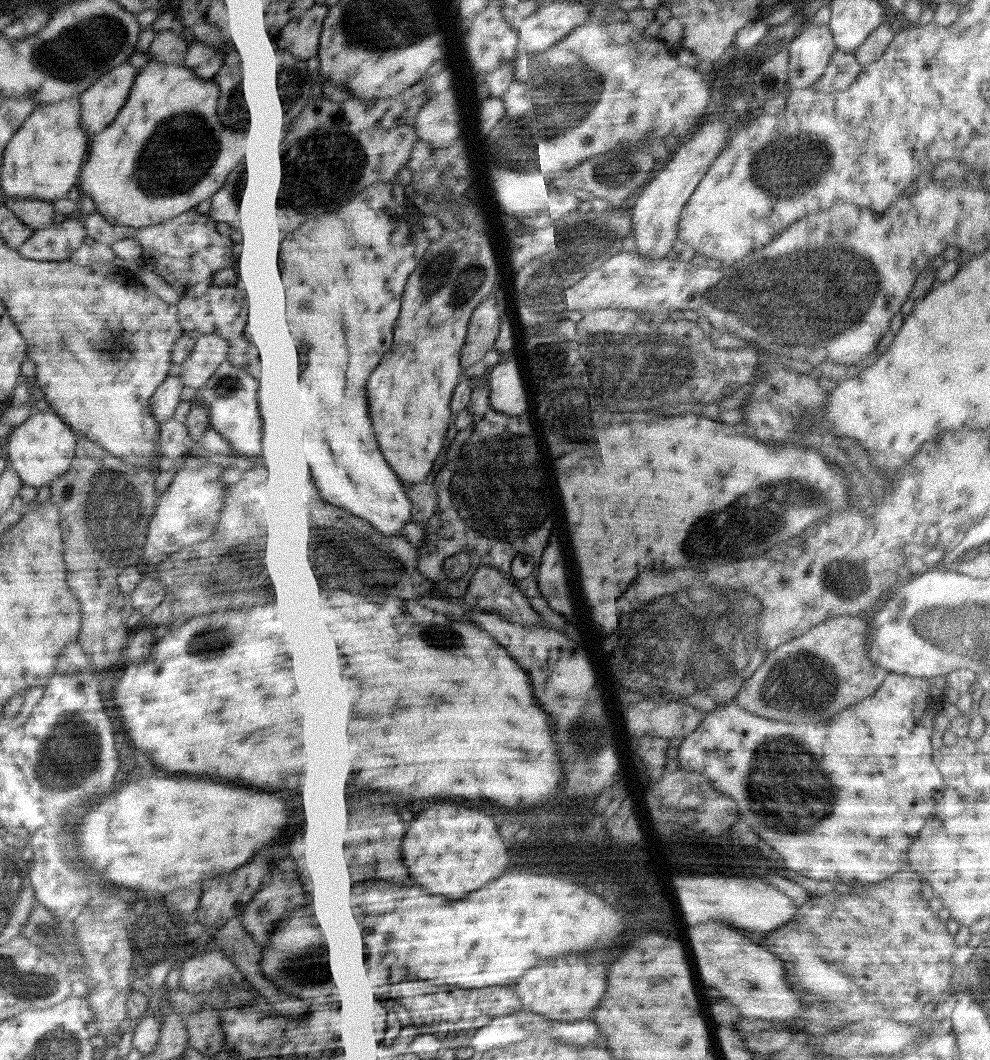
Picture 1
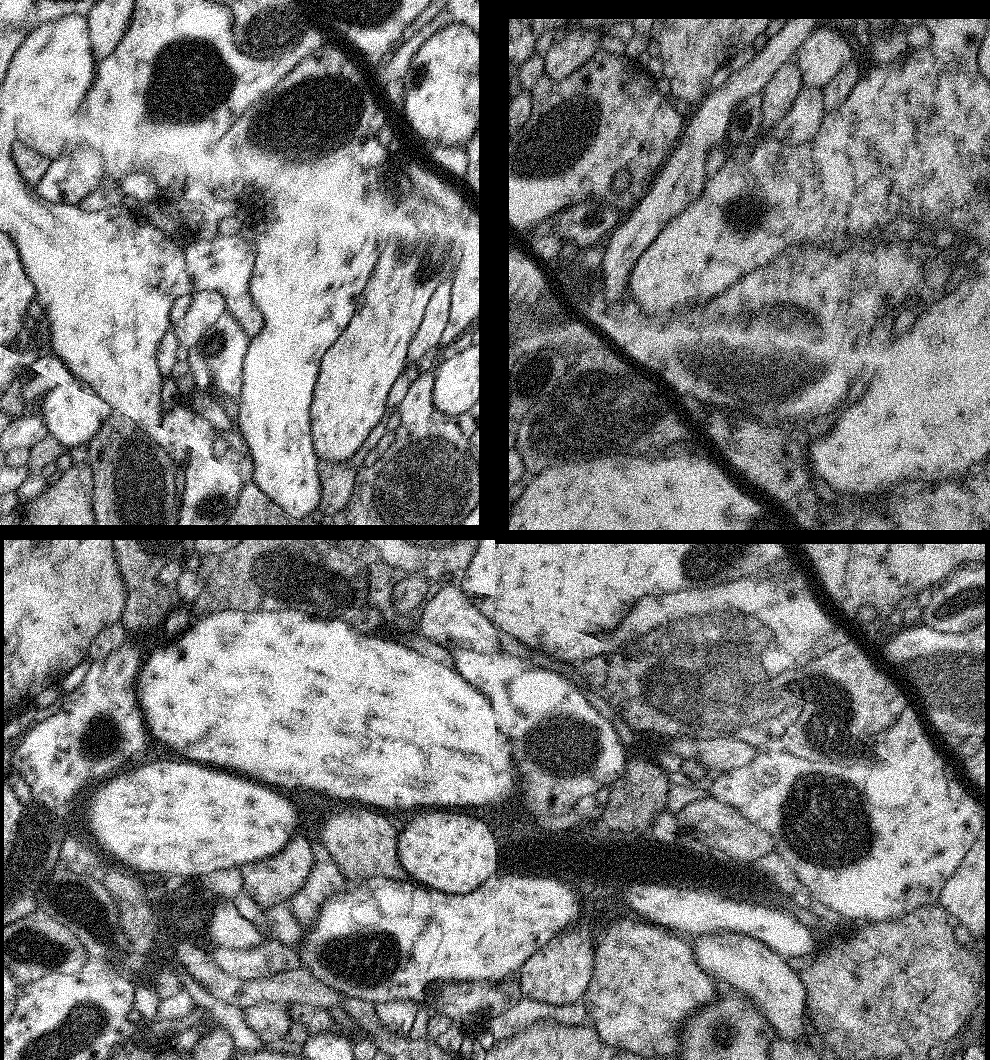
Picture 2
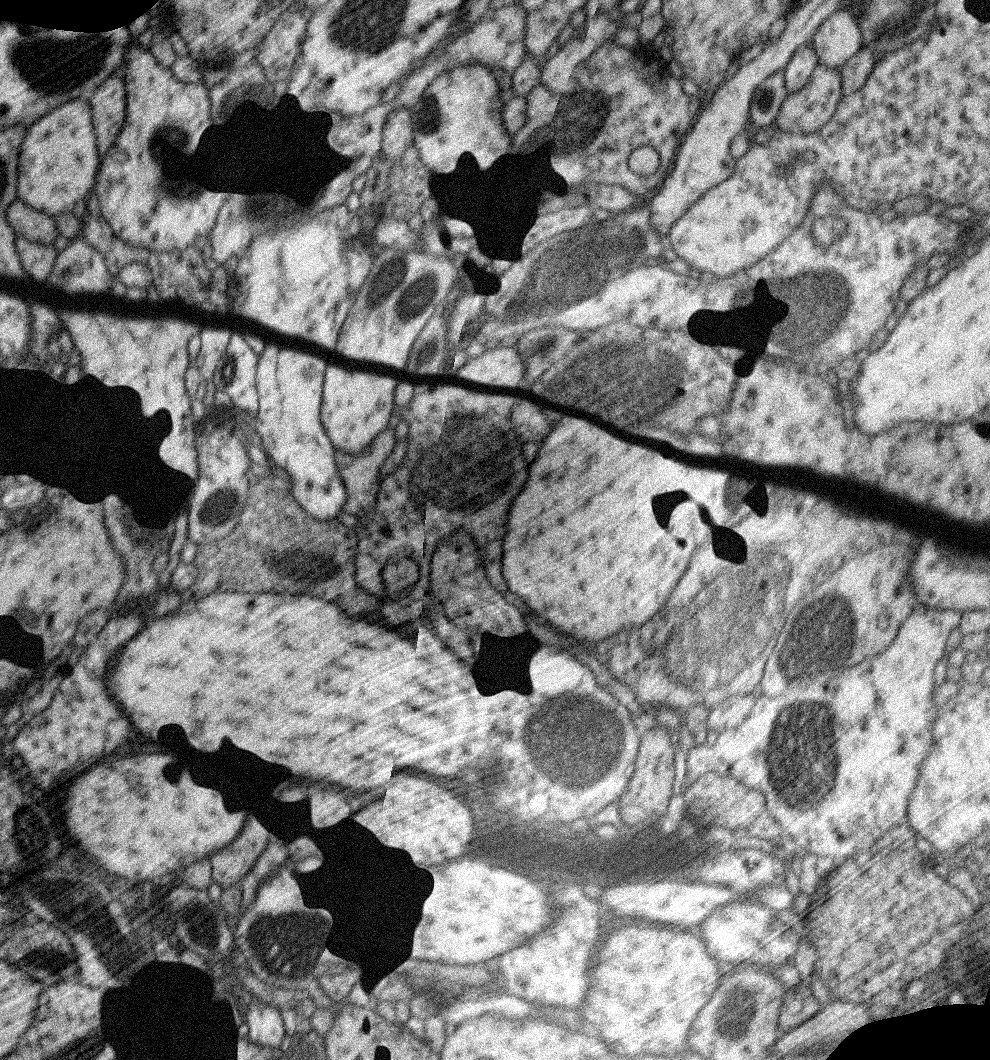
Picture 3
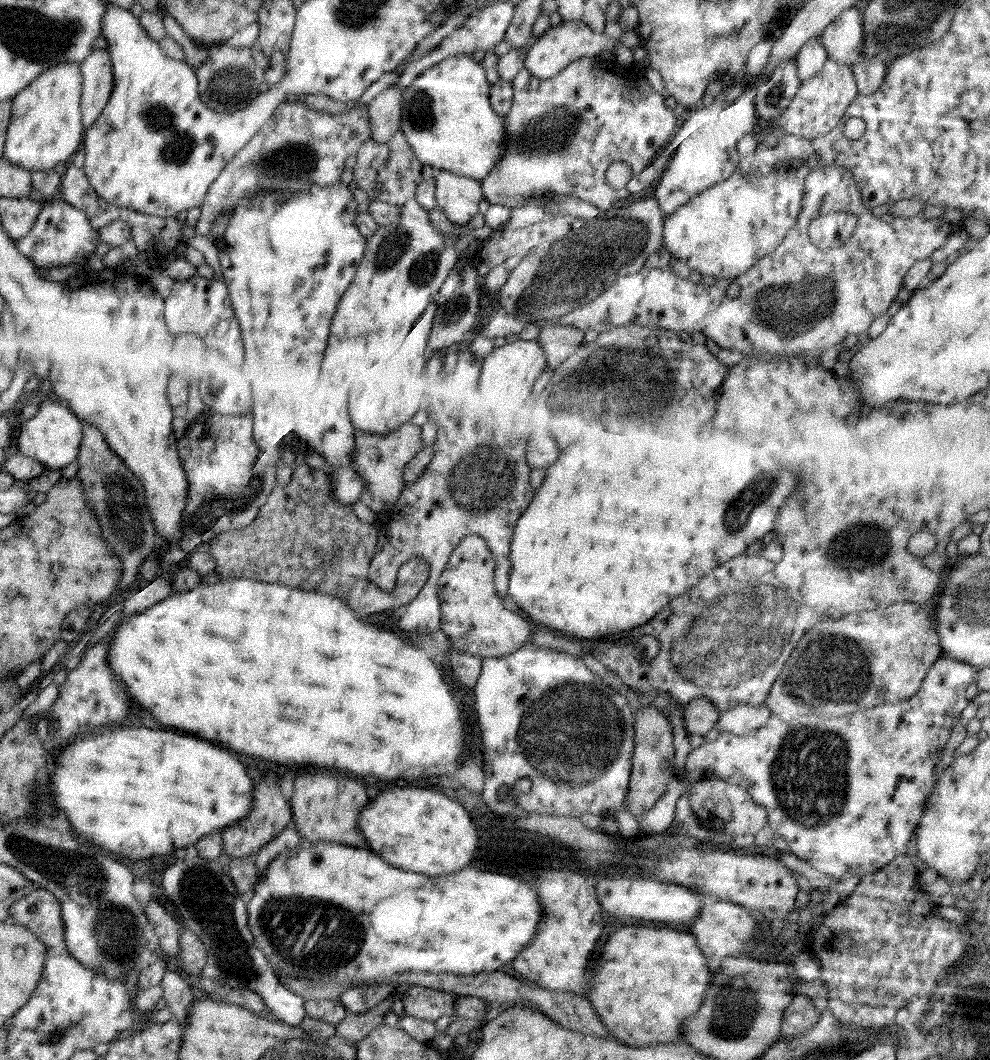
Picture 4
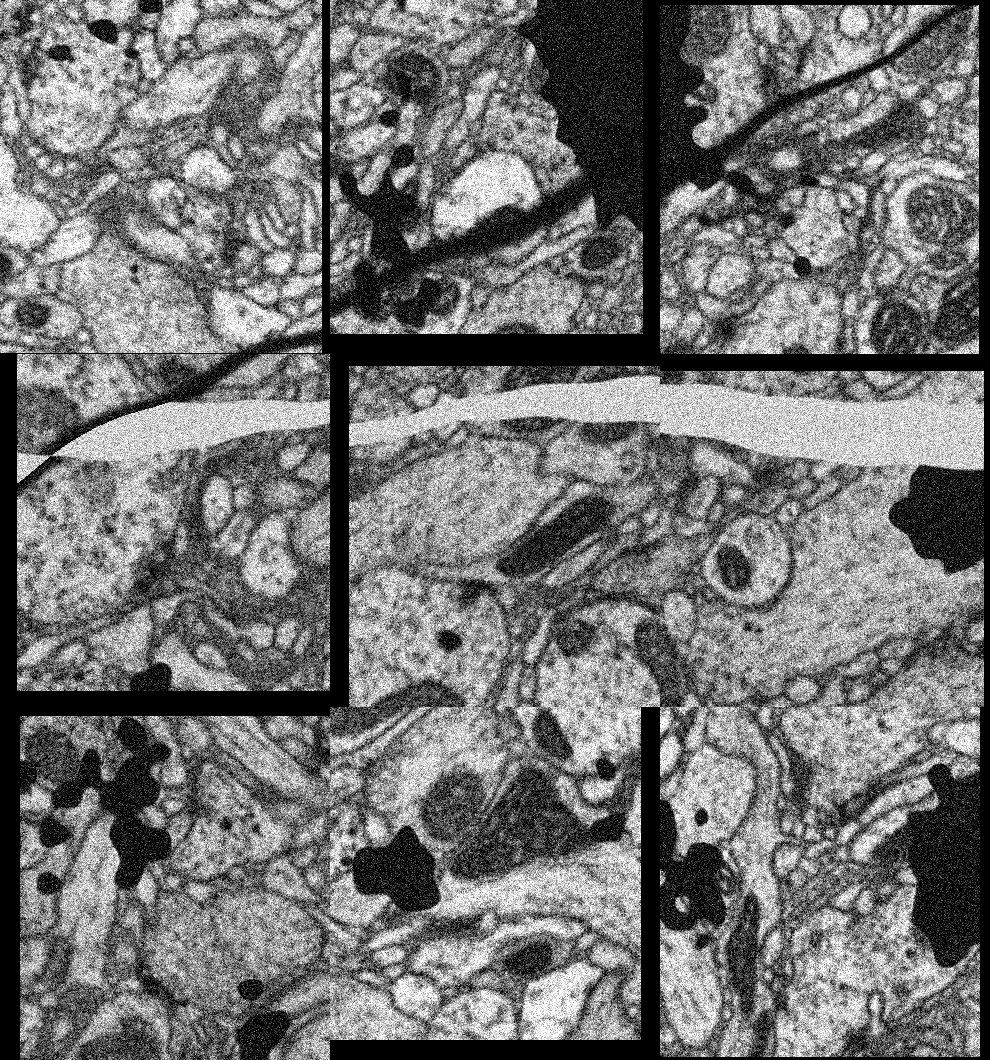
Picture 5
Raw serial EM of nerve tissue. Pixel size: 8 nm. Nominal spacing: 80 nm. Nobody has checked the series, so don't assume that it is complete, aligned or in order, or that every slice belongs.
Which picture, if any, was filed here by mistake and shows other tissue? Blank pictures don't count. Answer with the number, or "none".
5

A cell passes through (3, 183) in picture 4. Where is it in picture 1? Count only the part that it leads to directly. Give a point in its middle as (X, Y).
(38, 214)

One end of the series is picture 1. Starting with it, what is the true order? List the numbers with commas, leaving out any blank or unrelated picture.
1, 2, 3, 4

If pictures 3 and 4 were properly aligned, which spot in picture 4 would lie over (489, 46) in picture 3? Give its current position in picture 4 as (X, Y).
(473, 36)

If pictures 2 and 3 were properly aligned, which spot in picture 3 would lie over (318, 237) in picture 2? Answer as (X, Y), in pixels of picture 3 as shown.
(288, 309)

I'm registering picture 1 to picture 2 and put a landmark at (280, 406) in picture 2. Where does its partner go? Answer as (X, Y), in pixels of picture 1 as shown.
(342, 431)

